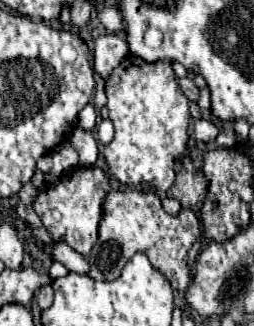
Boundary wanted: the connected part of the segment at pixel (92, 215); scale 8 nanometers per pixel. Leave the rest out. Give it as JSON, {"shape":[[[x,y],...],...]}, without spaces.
{"shape":[[[77,168],[63,176],[57,186],[41,192],[35,200],[35,212],[53,240],[67,242],[73,250],[87,256],[97,242],[97,228],[103,212],[103,198],[109,192],[109,178],[99,168]]]}

